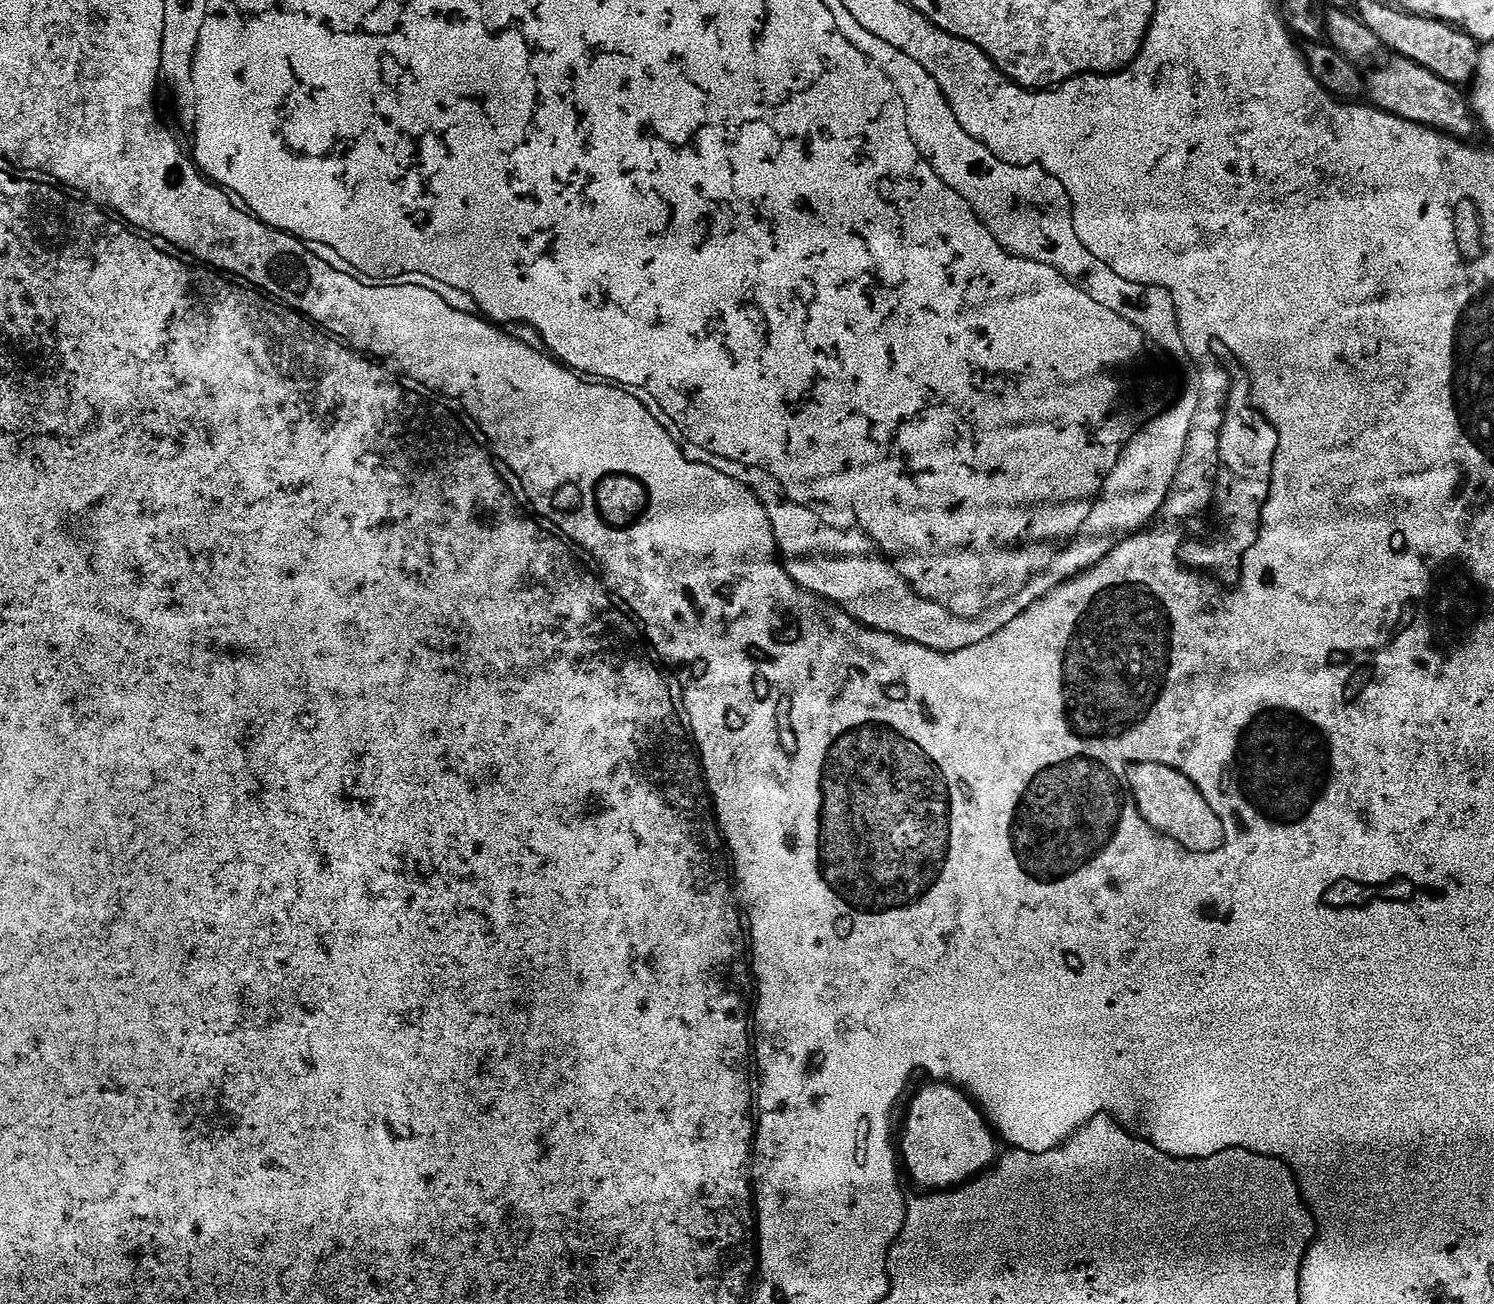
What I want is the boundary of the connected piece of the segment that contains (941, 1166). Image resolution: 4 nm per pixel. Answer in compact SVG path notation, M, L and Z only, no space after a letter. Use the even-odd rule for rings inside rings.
M924 1088L912 1100L912 1112L904 1116L904 1168L916 1184L929 1184L932 1188L948 1188L951 1184L964 1184L968 1176L976 1176L992 1164L996 1148L992 1145L992 1132L984 1128L984 1116L956 1088Z

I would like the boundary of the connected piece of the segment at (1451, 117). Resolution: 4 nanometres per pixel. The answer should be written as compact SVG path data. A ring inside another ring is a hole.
M1392 56L1389 64L1378 72L1367 73L1366 96L1375 107L1382 112L1389 112L1403 120L1421 124L1427 128L1435 128L1438 132L1446 132L1458 140L1471 141L1472 135L1478 132L1478 120L1472 117L1468 109L1469 101L1459 87L1442 78L1438 74L1430 74L1426 66L1418 66L1401 56Z

